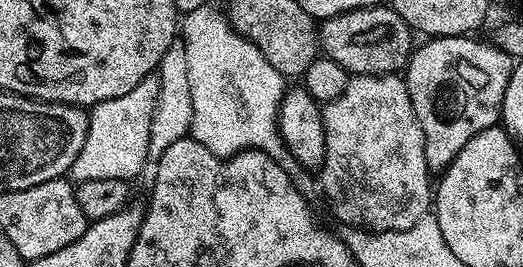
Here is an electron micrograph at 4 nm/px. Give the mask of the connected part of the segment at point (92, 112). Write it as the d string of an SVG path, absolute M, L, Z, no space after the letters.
M158 77L141 80L137 88L90 107L87 120L87 139L81 144L77 160L73 160L69 174L76 183L85 180L135 180L149 162L150 124L158 102Z

